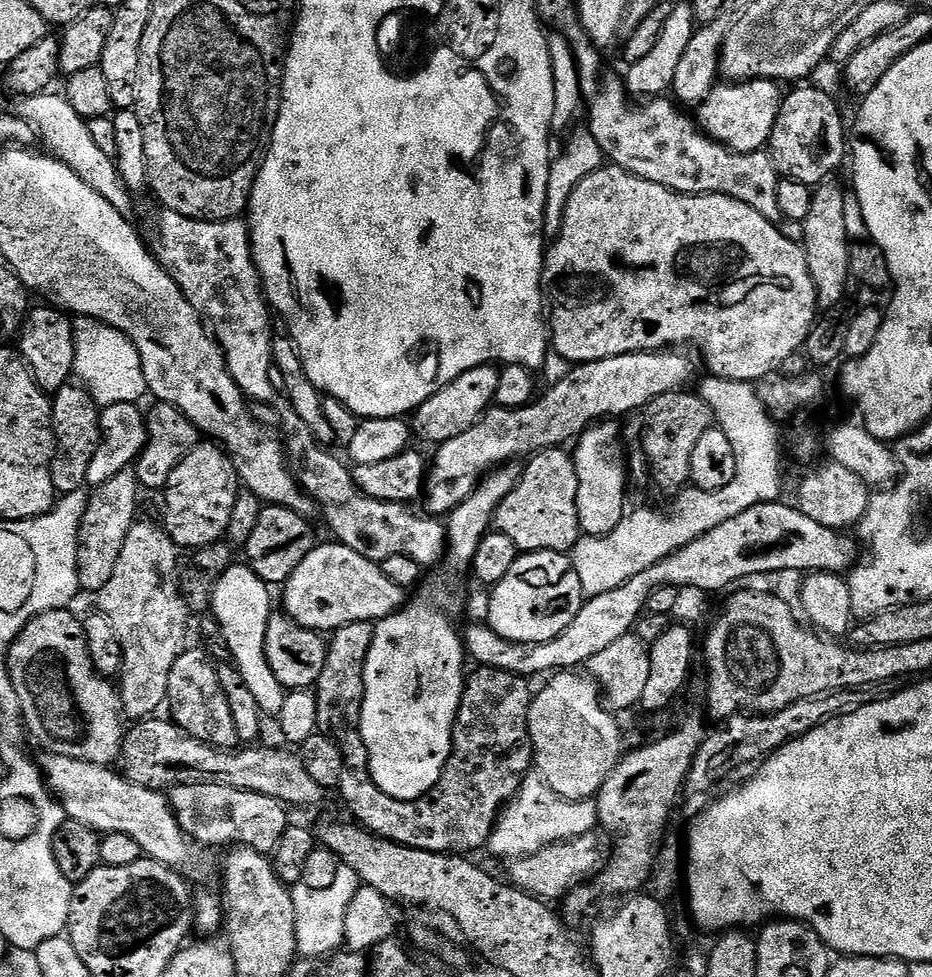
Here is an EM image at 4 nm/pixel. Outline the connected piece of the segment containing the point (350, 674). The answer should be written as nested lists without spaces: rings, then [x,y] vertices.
[[[354,622],[331,633],[327,641],[328,653],[322,674],[316,679],[314,691],[318,702],[318,728],[340,747],[345,765],[349,769],[368,767],[368,756],[363,736],[360,733],[360,711],[364,698],[363,667],[370,650],[373,625],[369,622]]]

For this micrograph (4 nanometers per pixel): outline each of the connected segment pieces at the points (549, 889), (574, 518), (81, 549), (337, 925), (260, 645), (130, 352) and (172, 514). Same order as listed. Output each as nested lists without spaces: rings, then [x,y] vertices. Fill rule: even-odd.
[[[590,831],[581,836],[547,845],[544,849],[528,856],[519,856],[507,865],[509,866],[507,879],[515,887],[529,892],[531,896],[539,896],[545,902],[560,900],[568,888],[574,887],[584,879],[587,881],[601,867],[600,840],[596,835],[595,831]]]
[[[563,447],[543,448],[523,465],[520,480],[496,507],[495,531],[506,534],[521,553],[571,553],[580,541],[578,522],[578,474],[571,451]]]
[[[135,471],[119,472],[110,478],[110,482],[102,482],[91,489],[86,506],[86,514],[82,514],[82,522],[76,539],[76,569],[81,589],[89,594],[99,594],[102,586],[110,582],[114,574],[114,566],[118,566],[118,554],[122,554],[122,545],[126,543],[126,534],[130,534],[133,524],[137,523],[136,492],[138,481]]]
[[[341,864],[334,882],[330,882],[326,890],[310,890],[310,886],[299,882],[291,885],[296,923],[296,951],[301,957],[325,956],[337,951],[345,943],[347,907],[360,887],[358,874],[345,864]]]
[[[236,562],[217,577],[212,591],[210,612],[221,628],[225,642],[228,643],[228,654],[236,665],[242,680],[249,687],[250,694],[258,703],[263,715],[278,716],[285,701],[286,690],[274,676],[266,662],[265,636],[269,618],[274,610],[270,598],[271,589],[264,580],[254,574],[245,563]]]
[[[78,316],[72,320],[74,334],[74,354],[76,355],[75,379],[87,388],[101,409],[115,404],[134,404],[143,401],[148,392],[146,374],[142,370],[142,358],[134,346],[134,342],[126,334],[122,334],[114,326],[103,324],[101,320],[91,320],[89,316]]]
[[[197,442],[186,454],[186,458],[182,458],[182,462],[178,462],[178,466],[174,466],[174,474],[170,474],[170,478],[162,490],[162,496],[164,496],[162,527],[168,533],[168,537],[175,542],[177,549],[200,548],[200,550],[206,550],[209,545],[221,541],[227,533],[236,495],[241,489],[236,464],[227,451],[216,442]]]

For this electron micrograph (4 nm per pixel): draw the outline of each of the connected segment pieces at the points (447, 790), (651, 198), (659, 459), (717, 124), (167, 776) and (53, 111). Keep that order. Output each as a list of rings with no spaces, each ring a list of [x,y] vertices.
[[[483,666],[469,671],[464,681],[464,693],[461,706],[457,712],[456,724],[453,726],[452,753],[442,770],[436,785],[427,793],[426,803],[423,799],[414,801],[391,800],[369,778],[361,784],[341,783],[338,795],[353,812],[361,828],[407,848],[417,848],[427,852],[445,854],[472,854],[475,848],[483,849],[491,838],[496,820],[506,803],[515,797],[528,773],[534,768],[532,759],[532,739],[528,729],[528,715],[534,695],[529,681],[523,676]]]
[[[603,166],[594,170],[577,184],[571,185],[570,191],[572,193],[564,204],[564,217],[560,220],[560,233],[553,244],[551,241],[547,245],[543,267],[540,269],[540,286],[542,300],[546,305],[550,343],[556,347],[556,352],[562,359],[569,360],[569,365],[614,358],[618,354],[659,352],[673,346],[697,344],[705,362],[708,363],[707,371],[711,375],[751,384],[775,377],[779,373],[776,371],[799,348],[801,351],[807,345],[812,325],[818,319],[818,301],[816,287],[810,278],[808,263],[804,257],[804,249],[783,232],[783,227],[771,224],[746,202],[738,202],[738,198],[719,196],[716,192],[707,192],[705,196],[685,196],[683,192],[672,192],[666,186],[658,186],[654,182],[630,174],[625,168],[615,166]]]
[[[688,391],[662,394],[651,400],[642,412],[648,423],[648,429],[644,432],[644,452],[652,463],[652,476],[658,487],[665,488],[671,494],[679,493],[691,481],[690,457],[694,455],[694,444],[702,439],[706,430],[714,427],[714,417],[708,403],[695,391]]]
[[[775,80],[720,82],[706,94],[694,112],[694,119],[713,140],[733,152],[759,152],[767,145],[778,118],[782,99],[781,85]]]
[[[145,718],[133,723],[124,733],[122,772],[127,780],[138,786],[168,790],[177,784],[225,784],[238,790],[278,798],[293,809],[312,808],[322,803],[326,796],[326,790],[314,782],[314,778],[310,778],[299,755],[287,747],[244,746],[239,750],[214,748],[183,732],[171,719],[156,719],[160,718]]]
[[[41,94],[38,96],[21,96],[15,102],[14,115],[25,120],[31,128],[35,128],[37,137],[48,146],[47,151],[56,159],[62,161],[90,190],[98,190],[114,210],[118,210],[123,216],[131,217],[136,204],[132,201],[133,189],[126,186],[126,182],[120,176],[116,168],[116,161],[111,156],[107,156],[102,149],[94,143],[94,138],[90,135],[88,121],[84,120],[70,106],[70,102],[62,94]]]

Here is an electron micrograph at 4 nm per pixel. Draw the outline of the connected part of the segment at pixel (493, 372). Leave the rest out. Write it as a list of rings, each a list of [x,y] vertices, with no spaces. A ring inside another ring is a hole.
[[[479,364],[474,370],[466,370],[466,374],[454,378],[454,382],[442,386],[442,390],[416,407],[410,420],[411,431],[429,440],[432,446],[439,446],[470,430],[470,426],[474,426],[474,422],[478,422],[478,418],[493,407],[499,377],[500,368],[490,364]]]

